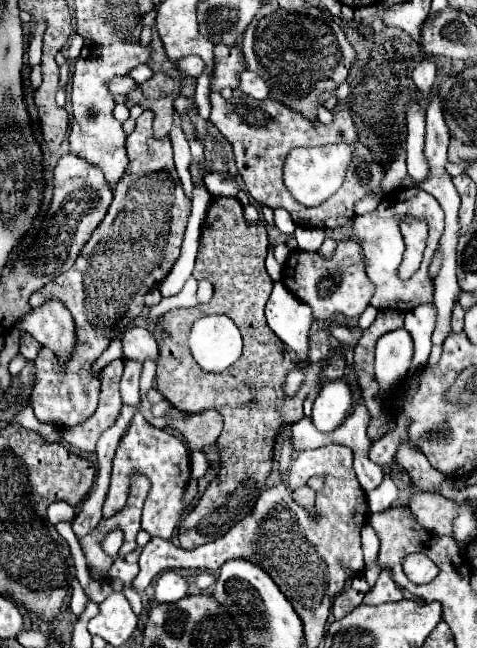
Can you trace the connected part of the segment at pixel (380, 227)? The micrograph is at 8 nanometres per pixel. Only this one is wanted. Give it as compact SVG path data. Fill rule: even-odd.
M397 188L391 194L387 194L373 212L363 214L363 216L359 216L359 214L353 216L351 238L355 238L359 242L361 256L365 260L365 272L377 288L371 298L371 306L375 306L377 310L409 312L409 310L413 310L413 306L419 306L421 302L431 302L433 286L431 286L431 278L429 278L427 270L429 270L431 256L437 248L437 242L441 238L443 226L445 226L445 216L443 216L439 202L431 194L427 194L425 190L419 190L419 188ZM405 216L419 216L419 218L425 218L429 224L429 240L427 240L421 268L409 280L397 278L397 266L401 264L401 254L405 250L403 238L399 232L399 222Z

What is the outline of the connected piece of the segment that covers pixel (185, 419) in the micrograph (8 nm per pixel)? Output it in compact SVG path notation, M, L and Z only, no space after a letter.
M169 408L165 412L167 426L179 432L191 450L205 450L217 442L223 430L223 418L217 410L203 410L199 414L185 414L177 408Z

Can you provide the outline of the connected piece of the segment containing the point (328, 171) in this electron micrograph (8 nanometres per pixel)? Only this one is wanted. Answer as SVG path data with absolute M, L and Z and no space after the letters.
M337 144L331 148L295 148L283 168L285 186L297 198L297 202L305 206L317 206L331 198L343 184L347 168L351 164L355 146L353 144Z

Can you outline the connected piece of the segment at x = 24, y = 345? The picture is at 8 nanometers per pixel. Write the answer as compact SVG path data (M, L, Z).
M23 334L23 336L21 336L21 354L23 354L25 358L33 360L35 354L37 354L37 348L41 348L41 344L39 344L33 336L29 336L29 334Z

